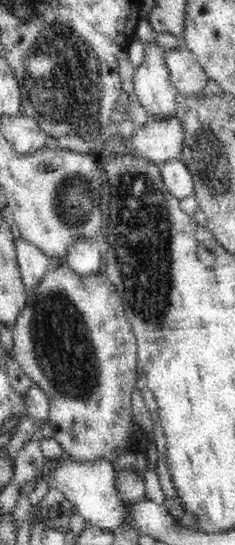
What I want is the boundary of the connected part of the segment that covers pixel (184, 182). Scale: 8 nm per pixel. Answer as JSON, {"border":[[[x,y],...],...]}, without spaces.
{"border":[[[178,158],[159,166],[159,174],[171,197],[180,202],[194,194],[194,181],[185,163]]]}

